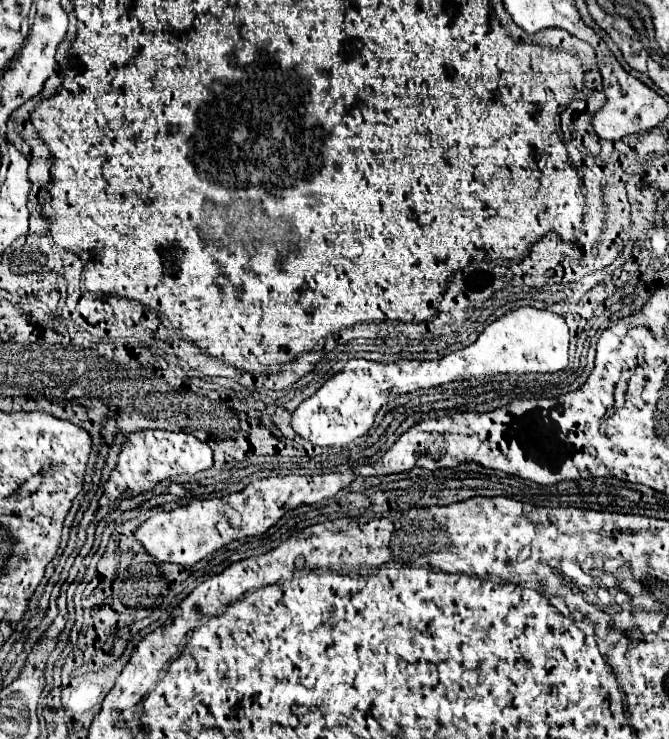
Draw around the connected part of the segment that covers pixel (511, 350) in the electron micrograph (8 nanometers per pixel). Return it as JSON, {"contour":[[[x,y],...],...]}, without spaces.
{"contour":[[[534,307],[508,311],[504,317],[490,323],[476,343],[446,355],[438,361],[400,361],[374,363],[352,359],[344,371],[326,381],[310,399],[306,399],[292,417],[294,431],[314,445],[346,445],[362,435],[374,423],[382,405],[398,395],[418,389],[434,389],[450,381],[462,381],[480,375],[522,375],[522,373],[556,373],[568,365],[568,327],[564,317]]]}

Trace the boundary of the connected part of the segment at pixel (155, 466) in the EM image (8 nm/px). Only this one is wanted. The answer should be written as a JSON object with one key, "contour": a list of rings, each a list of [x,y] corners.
{"contour":[[[138,431],[138,433],[132,433],[128,439],[126,439],[126,445],[122,447],[120,451],[120,457],[118,457],[118,465],[116,469],[110,473],[110,479],[104,487],[104,495],[100,499],[100,507],[96,511],[96,521],[88,527],[88,539],[86,539],[86,545],[81,548],[80,553],[75,558],[73,566],[71,567],[67,579],[72,579],[74,582],[76,574],[78,574],[79,568],[82,565],[86,553],[92,549],[92,541],[94,541],[94,531],[96,531],[96,525],[98,521],[108,515],[112,509],[118,507],[118,503],[126,497],[134,497],[134,495],[140,495],[140,493],[148,493],[152,491],[160,481],[168,479],[168,477],[176,477],[176,475],[182,475],[182,473],[188,473],[188,475],[196,475],[198,471],[204,471],[204,469],[210,469],[212,467],[212,449],[206,441],[200,441],[198,437],[190,435],[190,433],[172,433],[172,431]]]}

